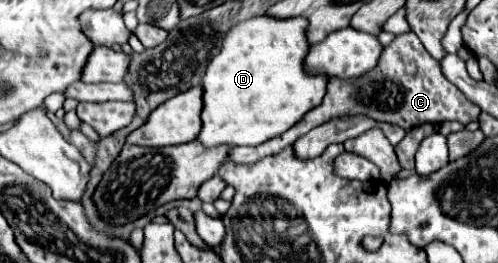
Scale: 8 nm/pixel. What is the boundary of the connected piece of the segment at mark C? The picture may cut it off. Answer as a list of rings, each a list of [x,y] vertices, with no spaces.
[[[404,33],[404,35],[398,35],[396,41],[392,41],[384,49],[380,63],[372,71],[368,71],[360,77],[354,77],[354,79],[330,79],[328,91],[326,91],[322,103],[318,107],[310,109],[302,117],[302,121],[298,121],[292,129],[266,141],[264,145],[234,147],[230,153],[230,159],[234,163],[256,163],[262,157],[280,153],[282,149],[292,145],[298,137],[308,133],[312,127],[326,123],[330,117],[348,117],[348,115],[366,115],[380,123],[400,125],[402,129],[408,131],[422,123],[478,121],[480,107],[472,105],[472,101],[468,101],[464,97],[464,93],[460,93],[460,89],[456,89],[456,85],[452,85],[444,77],[440,63],[424,49],[424,45],[420,43],[420,39],[414,33]]]

